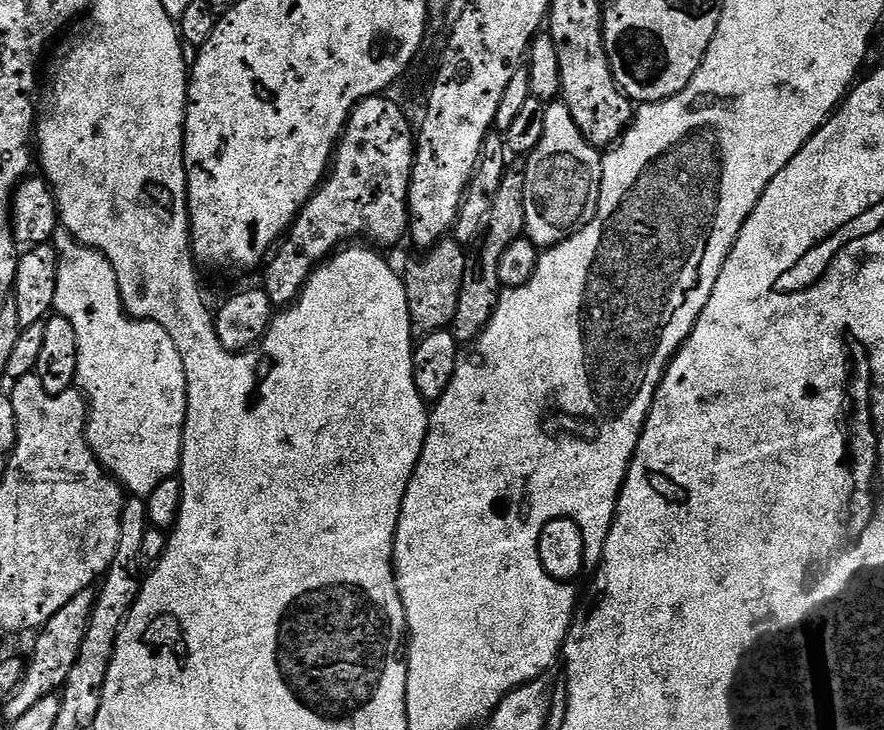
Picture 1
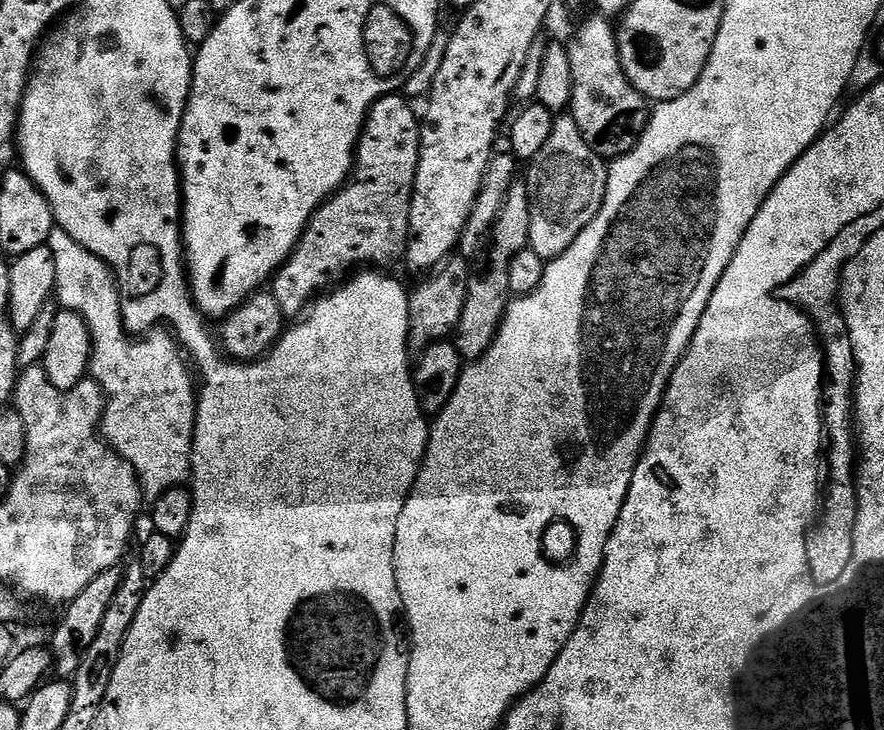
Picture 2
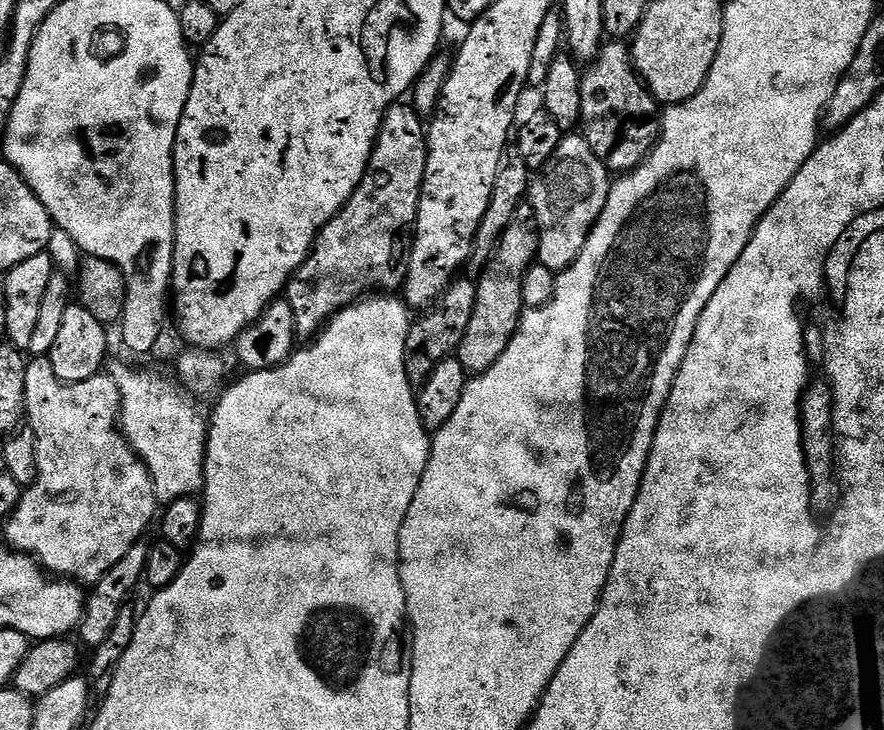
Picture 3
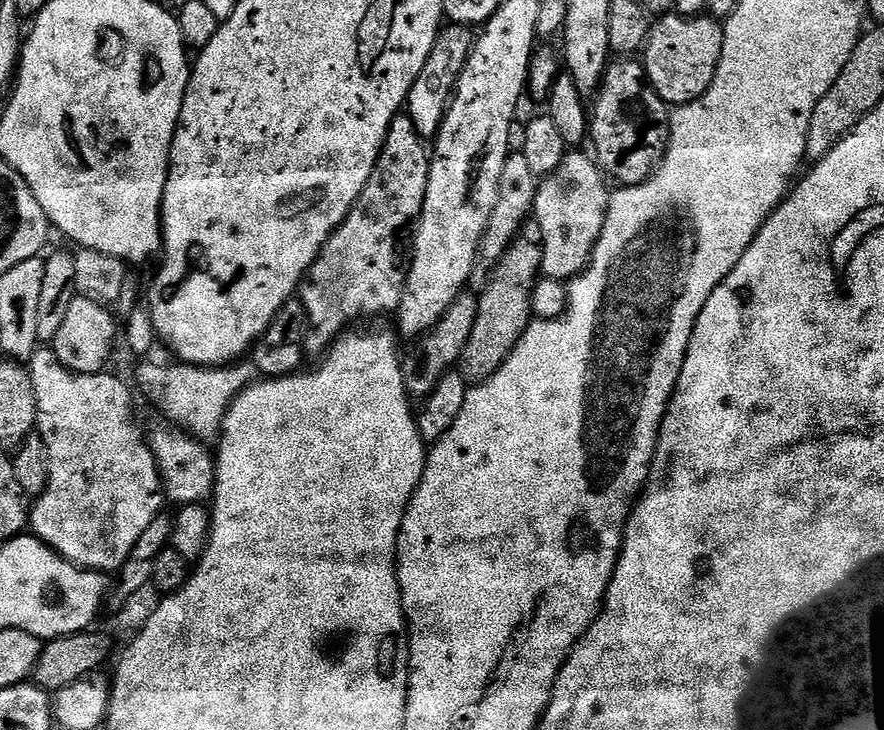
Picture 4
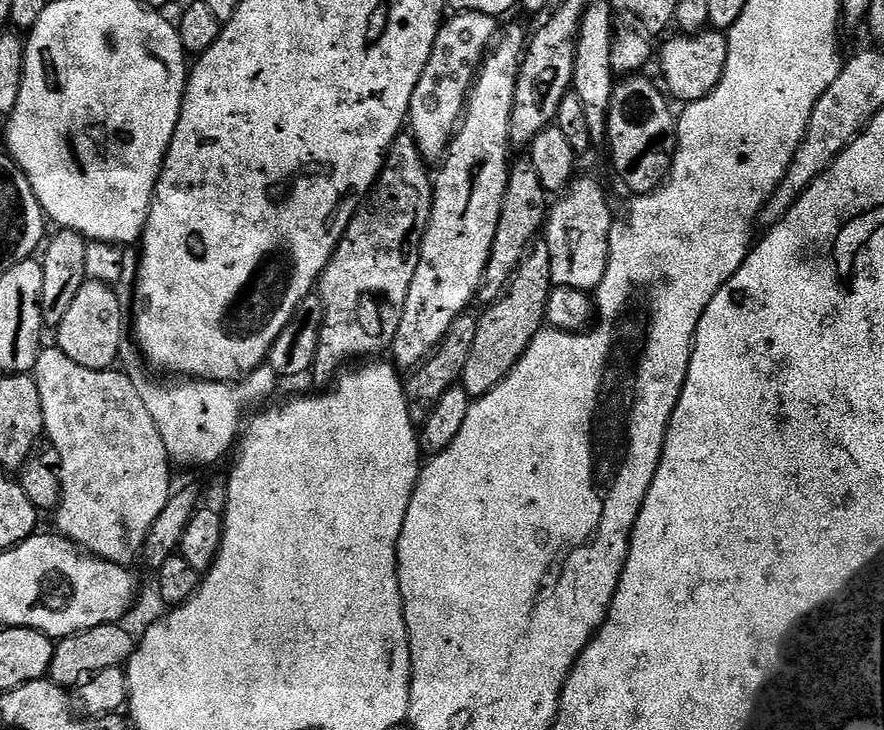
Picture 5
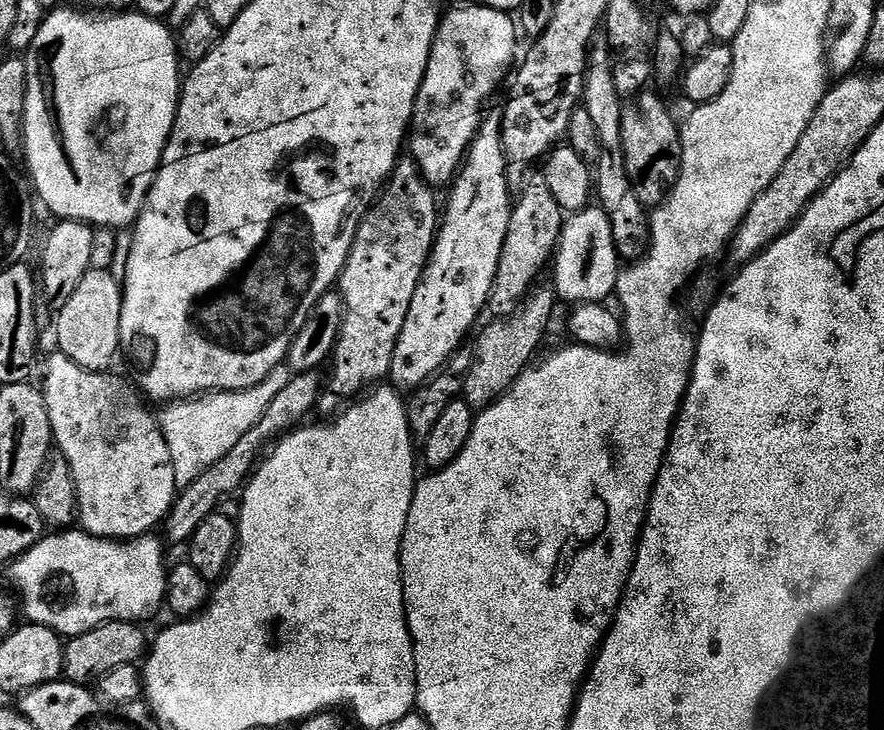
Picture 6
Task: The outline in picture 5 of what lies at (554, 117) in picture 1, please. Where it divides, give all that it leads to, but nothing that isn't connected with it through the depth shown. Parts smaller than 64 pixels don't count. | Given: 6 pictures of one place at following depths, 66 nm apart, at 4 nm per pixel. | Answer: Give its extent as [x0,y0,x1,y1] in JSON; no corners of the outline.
[546,175,614,293]

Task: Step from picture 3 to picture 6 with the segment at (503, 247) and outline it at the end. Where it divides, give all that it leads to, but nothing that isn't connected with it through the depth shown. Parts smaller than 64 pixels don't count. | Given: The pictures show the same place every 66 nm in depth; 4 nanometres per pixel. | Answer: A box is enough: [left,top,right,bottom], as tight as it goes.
[462,287,558,410]

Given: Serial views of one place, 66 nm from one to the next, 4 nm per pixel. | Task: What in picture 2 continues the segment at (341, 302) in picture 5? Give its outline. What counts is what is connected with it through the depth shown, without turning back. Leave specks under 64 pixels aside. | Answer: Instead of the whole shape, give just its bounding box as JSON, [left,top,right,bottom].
[271,94,421,317]

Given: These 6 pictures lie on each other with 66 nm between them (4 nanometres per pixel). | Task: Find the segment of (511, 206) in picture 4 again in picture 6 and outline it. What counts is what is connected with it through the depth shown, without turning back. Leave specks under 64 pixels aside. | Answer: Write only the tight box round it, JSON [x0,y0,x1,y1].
[486,182,566,318]

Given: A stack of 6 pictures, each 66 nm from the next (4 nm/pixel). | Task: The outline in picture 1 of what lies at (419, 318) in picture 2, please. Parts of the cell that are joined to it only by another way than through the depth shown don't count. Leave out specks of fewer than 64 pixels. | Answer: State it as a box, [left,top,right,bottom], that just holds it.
[402,238,468,338]

